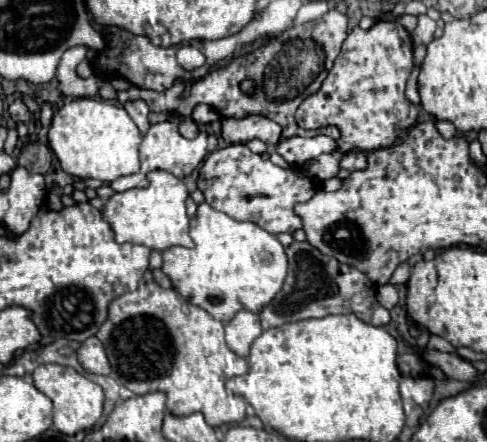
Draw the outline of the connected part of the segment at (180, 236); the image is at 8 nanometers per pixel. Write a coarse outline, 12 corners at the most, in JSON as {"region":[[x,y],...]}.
{"region":[[154,170],[148,188],[106,200],[118,244],[192,248],[186,184]]}

